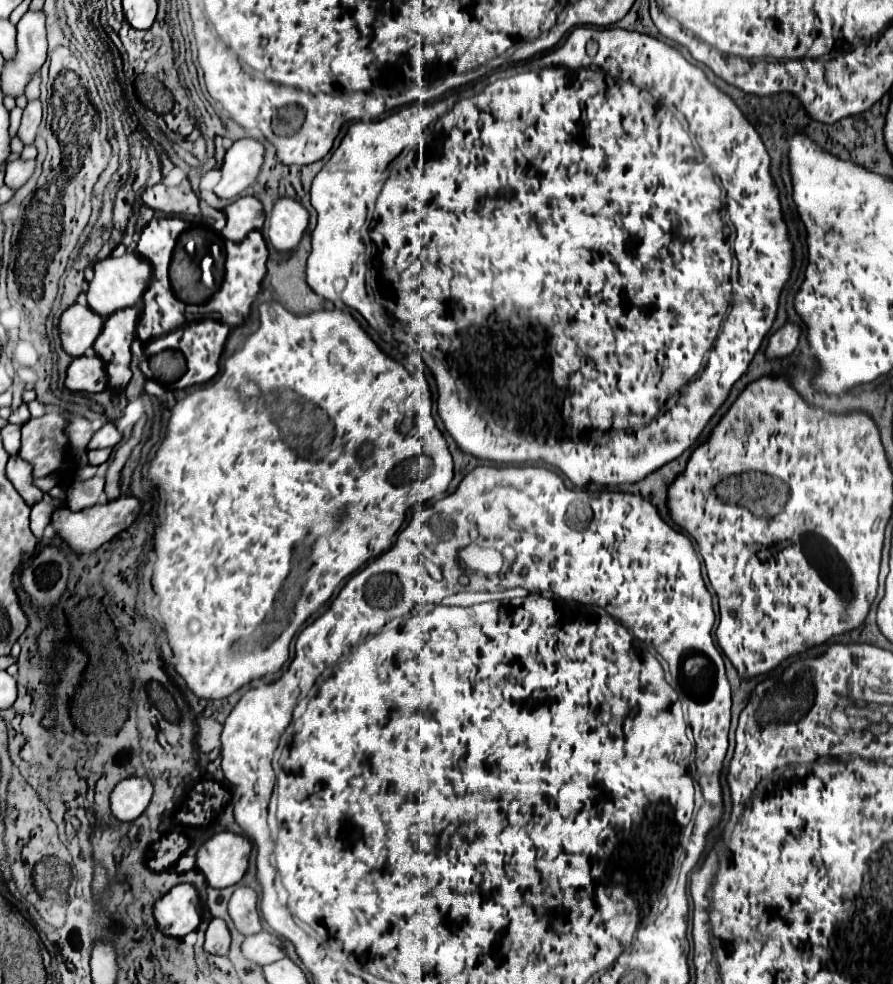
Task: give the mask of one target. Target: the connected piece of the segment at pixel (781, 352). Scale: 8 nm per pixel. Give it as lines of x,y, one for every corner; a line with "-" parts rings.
786,323
782,329
778,329
774,335
770,335
768,347
766,347
766,357
780,359
780,357
790,355
798,345
798,335
800,335
800,327
794,323

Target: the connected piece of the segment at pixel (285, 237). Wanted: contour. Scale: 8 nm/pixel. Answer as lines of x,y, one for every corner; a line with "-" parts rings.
278,197
272,207
268,241
280,251
292,251
308,225
308,211
300,201
290,197

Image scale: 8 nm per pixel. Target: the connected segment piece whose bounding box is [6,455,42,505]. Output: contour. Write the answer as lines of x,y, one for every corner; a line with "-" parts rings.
12,455
6,465
6,477
28,505
36,505
42,499
42,491
34,485
32,465
28,461
20,459
18,455

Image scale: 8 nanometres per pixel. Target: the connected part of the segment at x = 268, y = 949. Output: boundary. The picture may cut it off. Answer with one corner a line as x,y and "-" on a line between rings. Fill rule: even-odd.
260,931
256,935
248,935
242,943
242,955
256,963
256,965
268,965
276,959
286,957
282,943
276,935
268,933
268,931

